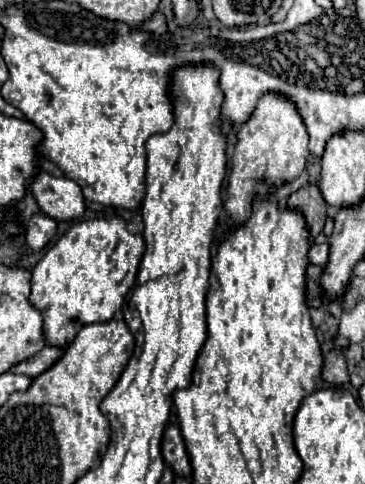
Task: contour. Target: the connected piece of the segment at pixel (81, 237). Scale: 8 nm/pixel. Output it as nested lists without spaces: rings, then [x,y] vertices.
[[[94,218],[72,224],[32,270],[30,302],[44,316],[50,346],[66,346],[82,326],[108,322],[124,304],[146,252],[142,234],[130,234],[124,218]]]

